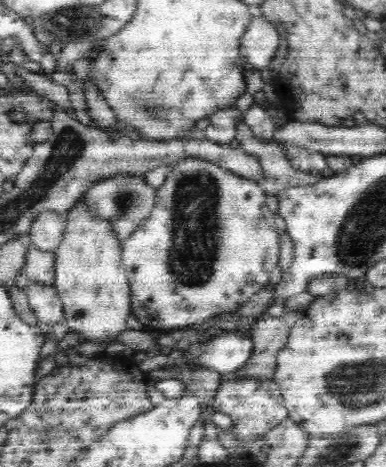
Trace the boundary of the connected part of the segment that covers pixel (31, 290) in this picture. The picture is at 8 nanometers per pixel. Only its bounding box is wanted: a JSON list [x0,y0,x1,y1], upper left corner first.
[23,283,64,324]

